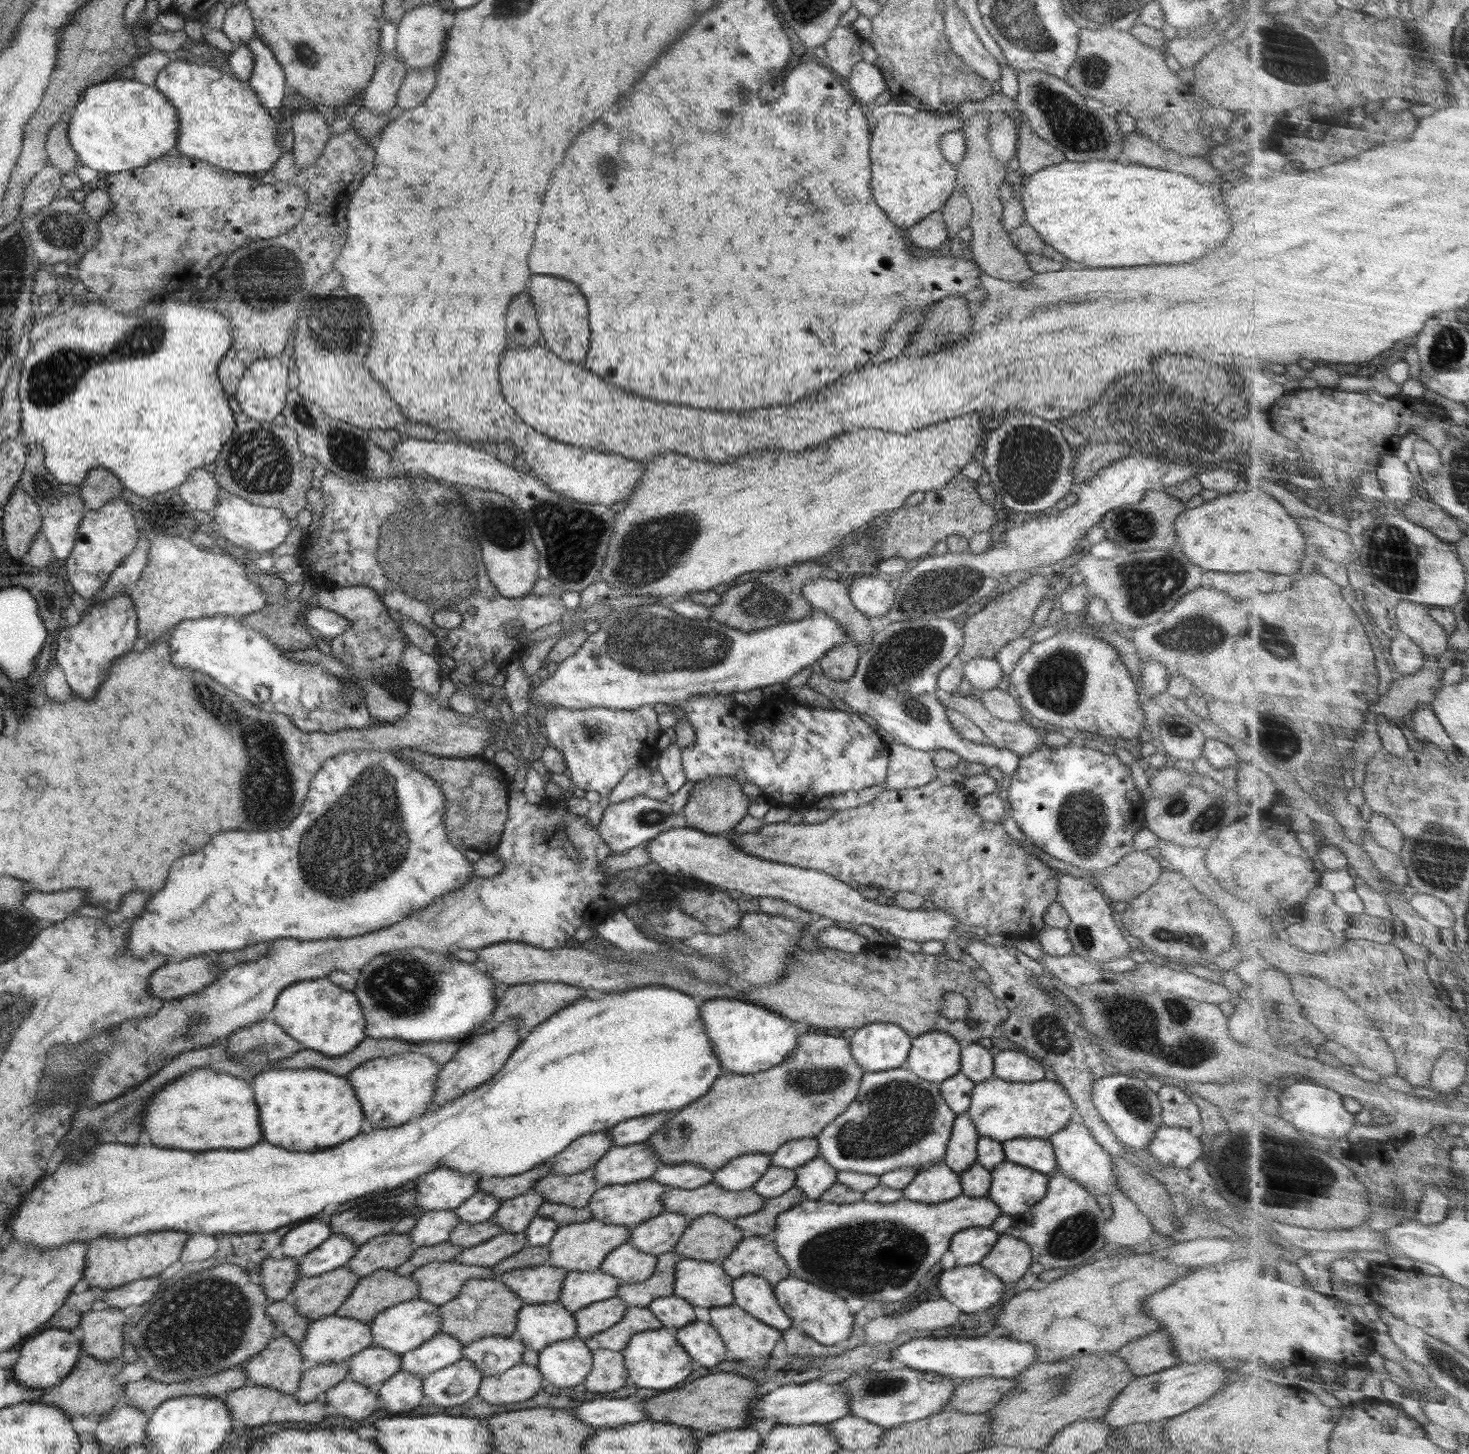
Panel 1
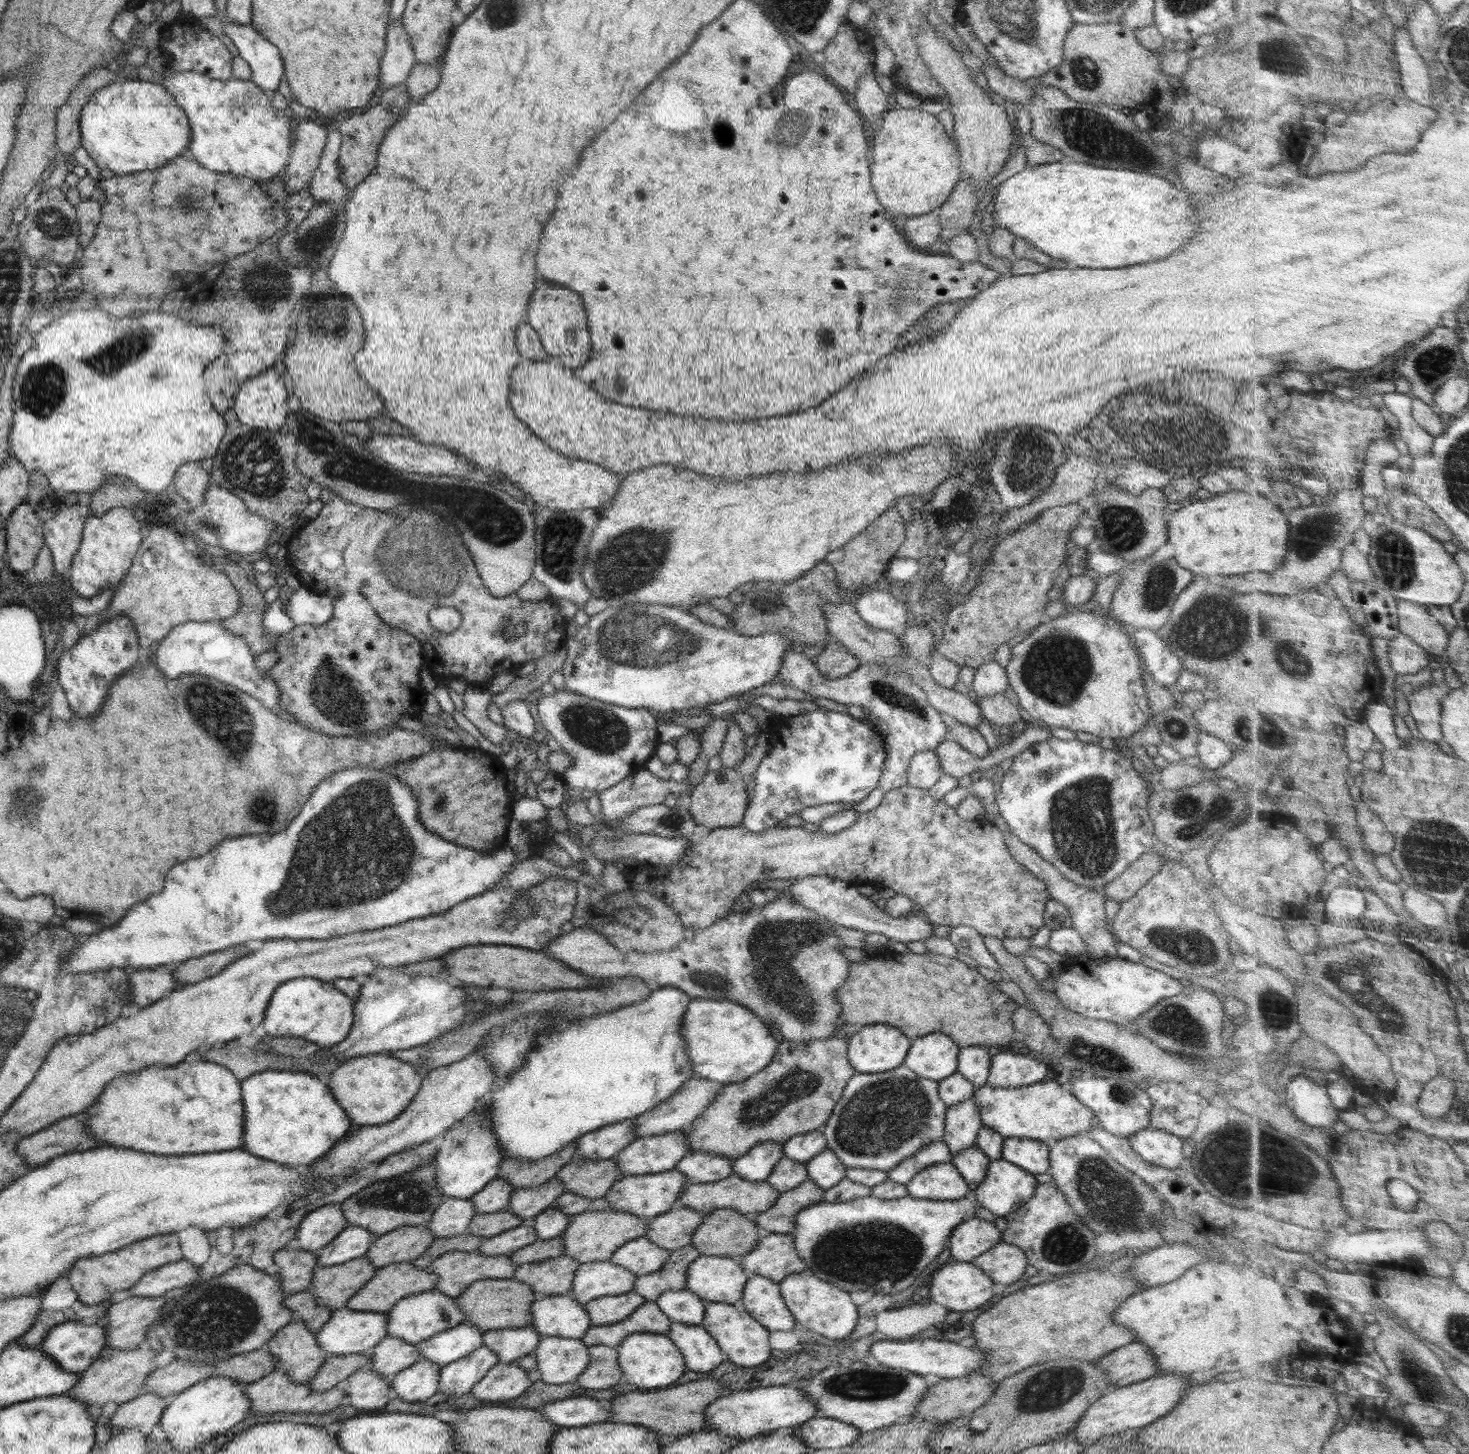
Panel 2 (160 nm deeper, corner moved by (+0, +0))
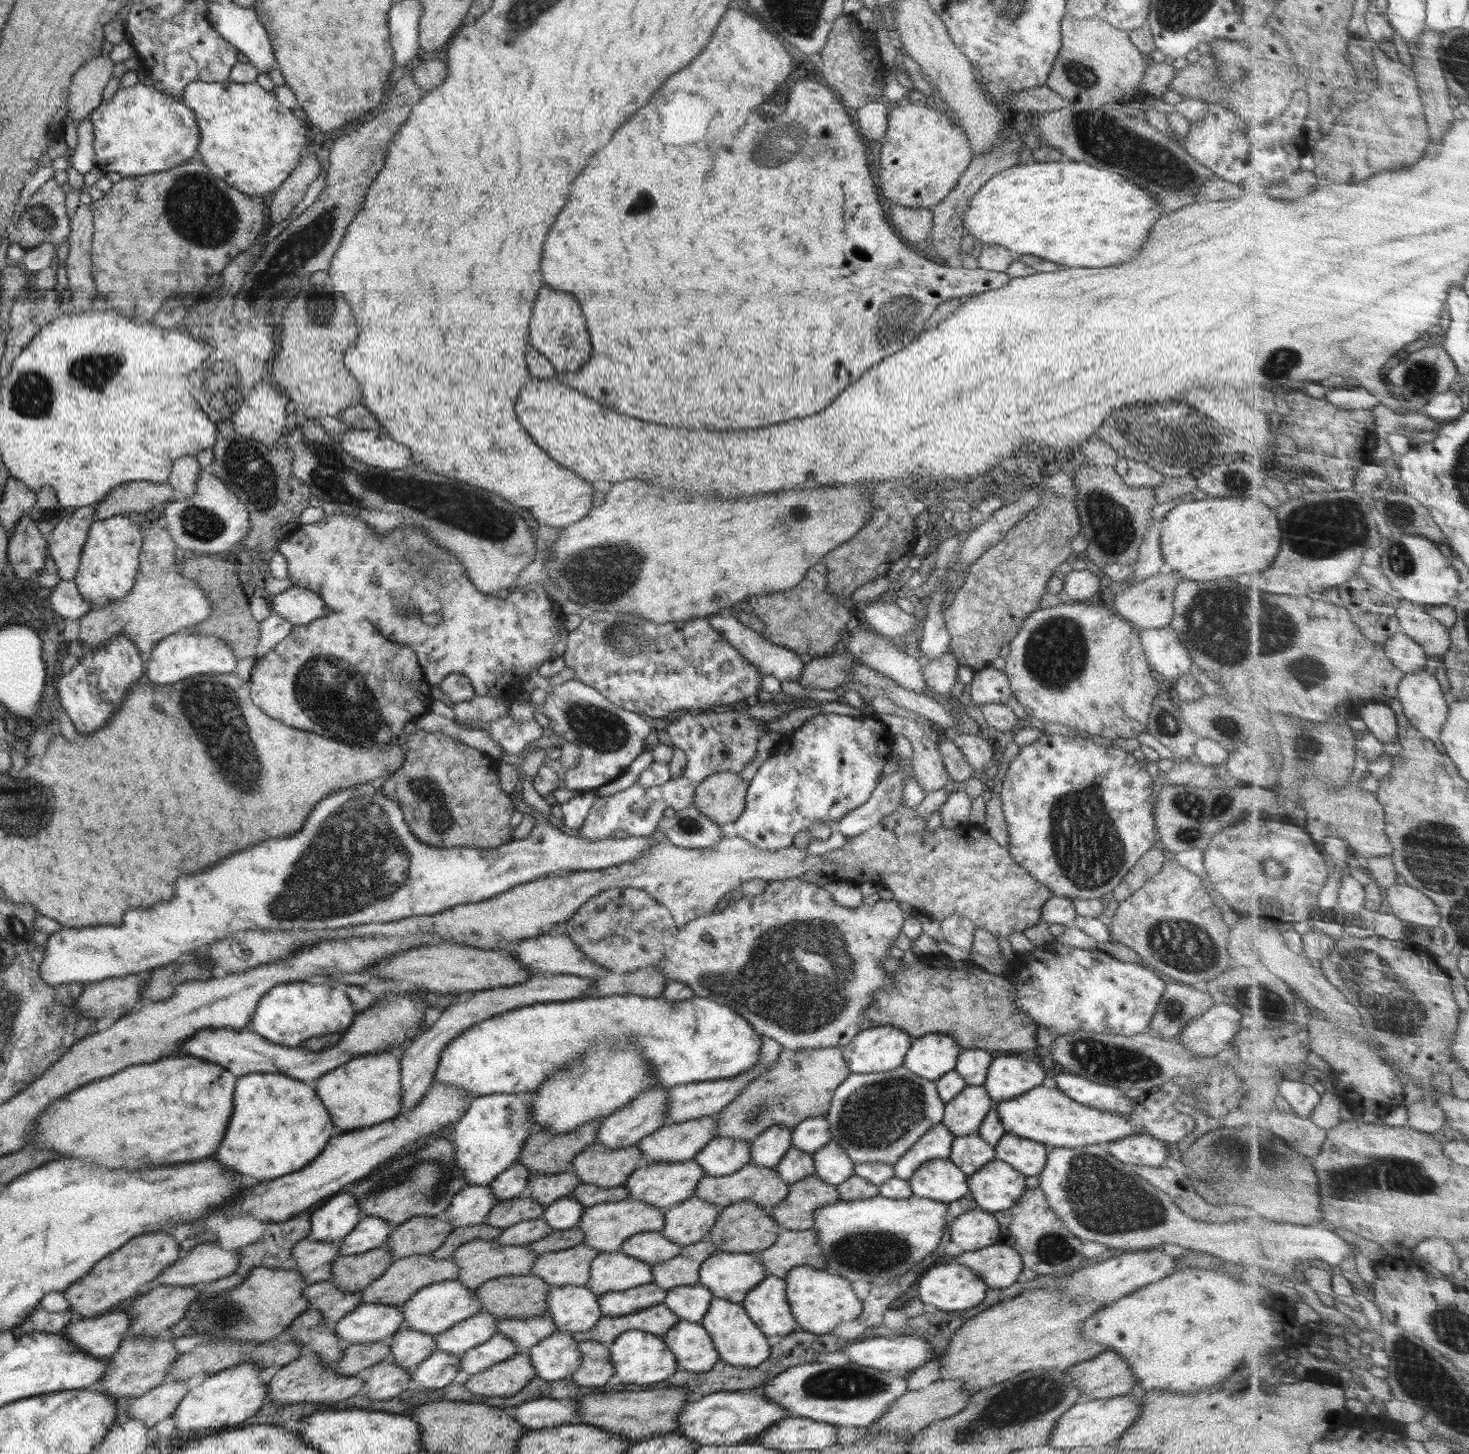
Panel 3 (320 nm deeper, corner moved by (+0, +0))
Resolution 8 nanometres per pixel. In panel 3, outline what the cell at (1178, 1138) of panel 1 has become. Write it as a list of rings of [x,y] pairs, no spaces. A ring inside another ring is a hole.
[[[1140,1132],[1103,1145],[1116,1160],[1125,1163],[1144,1166],[1165,1167],[1170,1157],[1167,1146],[1148,1133]]]

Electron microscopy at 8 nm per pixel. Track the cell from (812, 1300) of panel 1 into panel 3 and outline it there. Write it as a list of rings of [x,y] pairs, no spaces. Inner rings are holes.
[[[795,1266],[785,1278],[786,1298],[796,1322],[812,1334],[832,1334],[844,1322],[857,1320],[862,1313],[861,1300],[856,1297],[850,1284],[835,1274],[811,1266]]]

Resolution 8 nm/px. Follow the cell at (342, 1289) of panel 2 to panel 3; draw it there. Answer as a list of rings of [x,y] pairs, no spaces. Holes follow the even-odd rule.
[[[388,1245],[360,1254],[338,1256],[331,1268],[331,1280],[343,1293],[358,1293],[380,1278],[394,1260]]]

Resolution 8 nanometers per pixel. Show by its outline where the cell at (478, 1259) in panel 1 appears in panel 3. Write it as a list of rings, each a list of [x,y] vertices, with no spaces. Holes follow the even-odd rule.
[[[542,1218],[530,1219],[503,1229],[501,1236],[496,1240],[503,1245],[528,1245],[544,1238],[551,1229],[551,1226],[548,1226]]]

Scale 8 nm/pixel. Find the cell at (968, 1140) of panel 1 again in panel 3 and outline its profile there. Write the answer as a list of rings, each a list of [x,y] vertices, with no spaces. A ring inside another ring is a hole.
[[[966,1085],[946,1103],[942,1124],[954,1137],[976,1134],[993,1104],[984,1085]]]

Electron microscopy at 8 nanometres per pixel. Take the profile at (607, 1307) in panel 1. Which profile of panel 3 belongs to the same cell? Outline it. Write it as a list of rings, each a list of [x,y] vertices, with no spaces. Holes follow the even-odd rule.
[[[654,1283],[635,1286],[623,1291],[610,1291],[599,1296],[600,1312],[602,1315],[617,1317],[633,1314],[648,1309],[649,1306],[658,1305],[665,1301],[667,1291]]]

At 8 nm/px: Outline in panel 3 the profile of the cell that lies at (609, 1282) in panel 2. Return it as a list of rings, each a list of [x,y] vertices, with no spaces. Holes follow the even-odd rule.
[[[620,1251],[598,1253],[590,1265],[590,1282],[586,1286],[597,1296],[614,1291],[623,1291],[653,1282],[652,1267],[647,1262],[629,1257]]]

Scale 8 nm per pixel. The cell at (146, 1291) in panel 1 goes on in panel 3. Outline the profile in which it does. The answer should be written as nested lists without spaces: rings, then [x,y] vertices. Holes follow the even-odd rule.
[[[218,1241],[197,1244],[183,1259],[178,1258],[156,1278],[161,1285],[193,1286],[230,1276],[240,1262],[238,1251],[222,1250]]]

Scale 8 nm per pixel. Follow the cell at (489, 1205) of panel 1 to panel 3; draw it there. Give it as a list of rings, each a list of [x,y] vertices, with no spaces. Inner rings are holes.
[[[517,1160],[490,1184],[497,1202],[515,1199],[528,1192],[529,1170]]]

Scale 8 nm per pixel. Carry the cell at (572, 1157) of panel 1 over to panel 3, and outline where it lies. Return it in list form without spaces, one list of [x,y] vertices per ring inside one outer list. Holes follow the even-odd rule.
[[[652,1087],[637,1094],[627,1105],[617,1108],[599,1124],[597,1142],[612,1150],[639,1144],[641,1139],[652,1134],[666,1124],[666,1112],[669,1108],[667,1088]]]

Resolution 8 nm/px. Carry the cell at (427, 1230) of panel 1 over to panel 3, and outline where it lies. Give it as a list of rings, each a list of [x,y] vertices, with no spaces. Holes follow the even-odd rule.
[[[466,1185],[457,1192],[450,1206],[441,1215],[453,1228],[472,1226],[487,1222],[488,1215],[497,1198],[490,1186]]]

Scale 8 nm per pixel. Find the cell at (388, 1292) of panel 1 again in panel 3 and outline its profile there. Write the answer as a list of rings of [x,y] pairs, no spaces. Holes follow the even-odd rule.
[[[410,1255],[398,1258],[386,1269],[386,1272],[361,1291],[362,1303],[386,1303],[401,1307],[411,1296],[423,1286],[447,1280],[456,1280],[459,1266],[450,1259],[437,1259],[430,1255]]]

